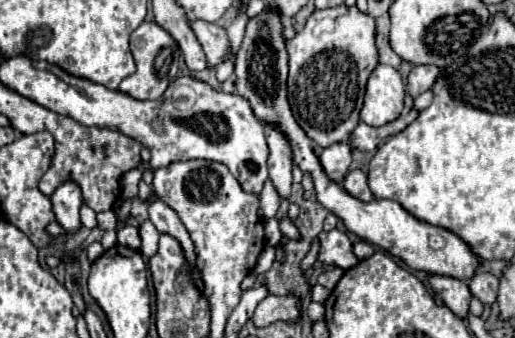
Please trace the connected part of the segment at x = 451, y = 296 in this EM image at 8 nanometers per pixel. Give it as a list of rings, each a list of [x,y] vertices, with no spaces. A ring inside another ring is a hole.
[[[430,275],[430,287],[434,291],[436,297],[440,297],[440,301],[460,319],[464,319],[468,315],[468,307],[470,307],[470,289],[468,283],[462,279],[454,279],[454,277],[446,277],[446,275]]]

